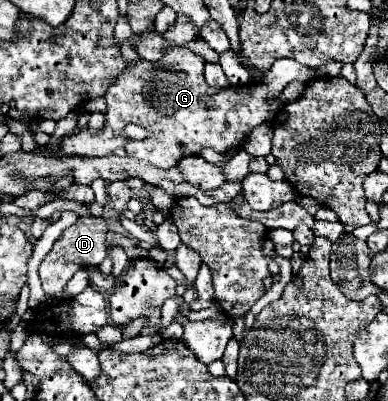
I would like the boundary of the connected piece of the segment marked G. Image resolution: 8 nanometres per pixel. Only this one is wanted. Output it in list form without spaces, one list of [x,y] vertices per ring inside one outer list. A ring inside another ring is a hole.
[[[165,46],[165,50],[165,56],[157,62],[141,60],[133,66],[127,66],[117,76],[117,80],[113,80],[105,94],[105,126],[99,132],[81,130],[77,134],[65,136],[59,146],[59,156],[111,156],[117,146],[125,146],[127,156],[149,162],[155,168],[169,170],[177,166],[183,156],[199,154],[205,148],[213,148],[215,152],[225,154],[229,150],[243,148],[251,130],[273,116],[271,104],[277,100],[285,84],[293,80],[309,82],[317,76],[333,78],[339,76],[343,68],[343,62],[339,60],[327,60],[319,68],[307,68],[291,58],[279,58],[267,72],[263,72],[261,82],[247,86],[211,88],[203,76],[203,56],[193,54],[183,46]],[[129,122],[147,128],[149,136],[141,142],[125,144],[123,128]]]

